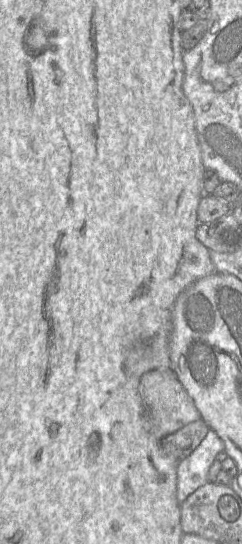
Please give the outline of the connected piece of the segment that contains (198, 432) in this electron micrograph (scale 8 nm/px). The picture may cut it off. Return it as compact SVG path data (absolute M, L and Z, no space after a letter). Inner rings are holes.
M201 418L167 435L160 444L167 455L180 462L201 443L208 431L209 426Z

